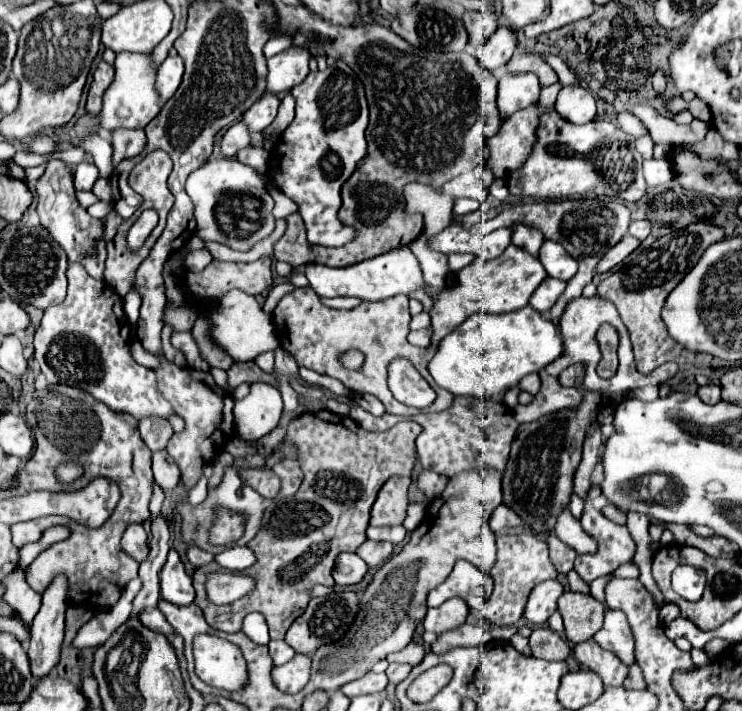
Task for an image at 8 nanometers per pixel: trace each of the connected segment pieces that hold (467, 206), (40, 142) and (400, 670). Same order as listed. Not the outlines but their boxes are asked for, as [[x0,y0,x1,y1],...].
[[454,197,480,215],[32,135,54,155],[386,663,410,685]]

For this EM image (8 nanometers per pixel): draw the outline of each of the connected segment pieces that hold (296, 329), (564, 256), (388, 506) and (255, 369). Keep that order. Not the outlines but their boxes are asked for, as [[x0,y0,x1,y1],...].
[[272,287,454,415],[538,241,578,281],[370,477,412,527],[228,361,276,387]]

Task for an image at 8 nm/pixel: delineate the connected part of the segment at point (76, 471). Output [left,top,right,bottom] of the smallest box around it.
[58,463,82,483]

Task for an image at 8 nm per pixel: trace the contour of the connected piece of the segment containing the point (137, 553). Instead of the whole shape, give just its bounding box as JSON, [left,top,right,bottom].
[122,523,150,561]

